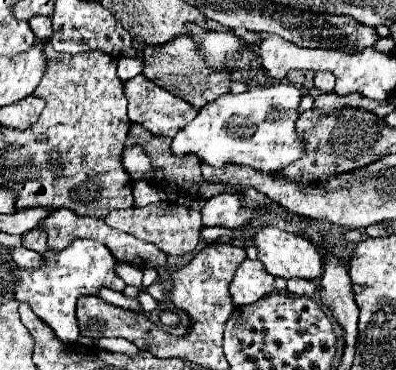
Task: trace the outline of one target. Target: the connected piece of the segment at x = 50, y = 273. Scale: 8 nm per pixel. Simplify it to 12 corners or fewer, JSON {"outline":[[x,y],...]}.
{"outline":[[40,230],[22,236],[46,264],[20,268],[28,302],[64,344],[77,343],[76,298],[124,290],[116,258],[48,252]]}

